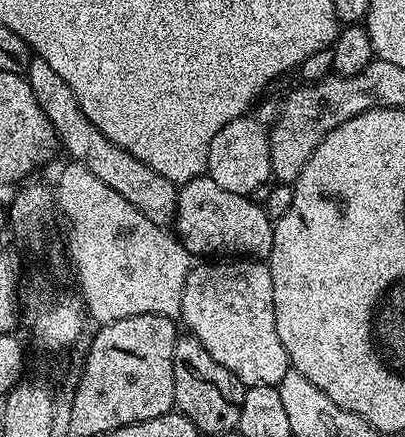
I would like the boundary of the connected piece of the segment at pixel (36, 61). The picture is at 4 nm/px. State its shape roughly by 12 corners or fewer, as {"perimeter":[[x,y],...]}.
{"perimeter":[[44,59],[25,75],[62,149],[149,222],[178,185],[105,137]]}

